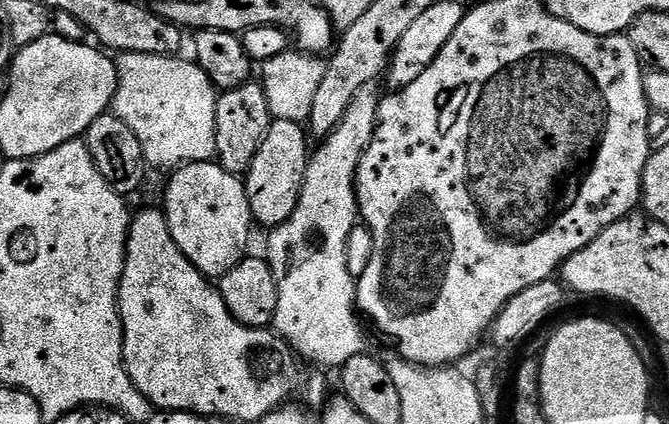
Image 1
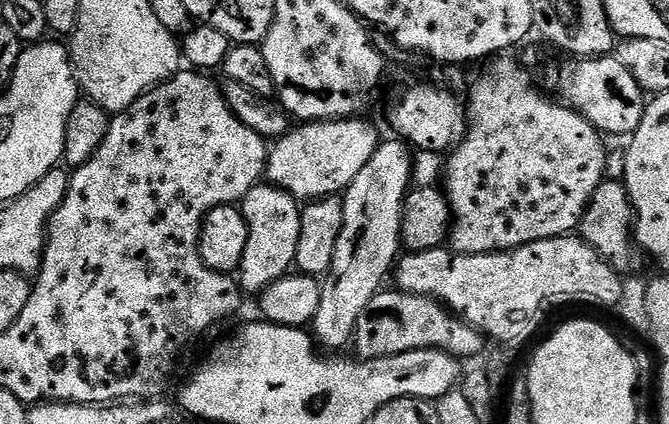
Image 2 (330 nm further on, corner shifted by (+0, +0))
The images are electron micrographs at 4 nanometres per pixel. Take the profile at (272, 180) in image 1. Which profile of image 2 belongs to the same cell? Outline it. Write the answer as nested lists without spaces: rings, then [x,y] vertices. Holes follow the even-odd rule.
[[[261,182],[244,195],[242,211],[248,223],[246,254],[238,269],[238,283],[245,293],[259,294],[293,271],[300,237],[301,205],[295,196]]]

